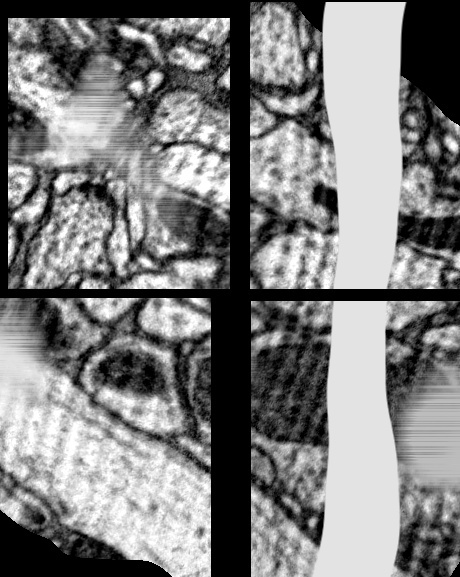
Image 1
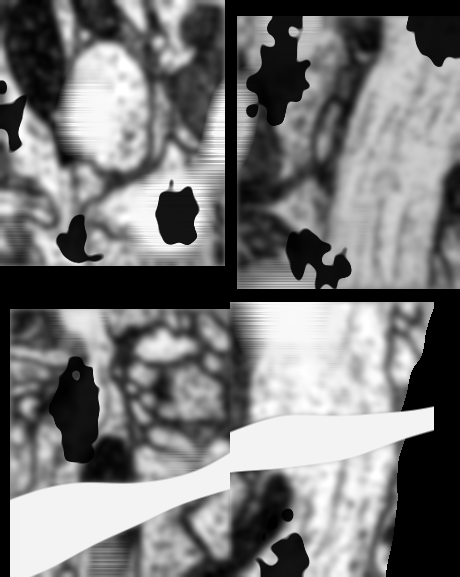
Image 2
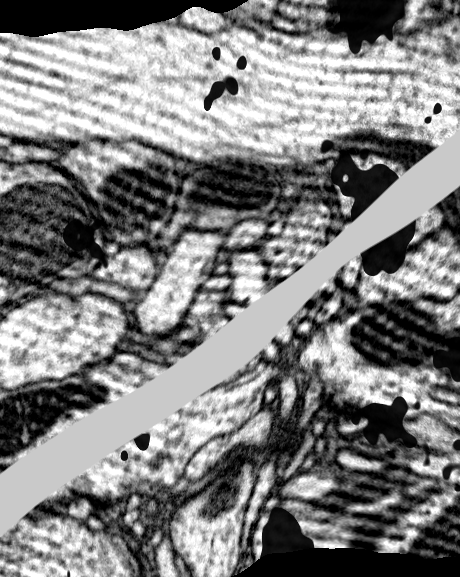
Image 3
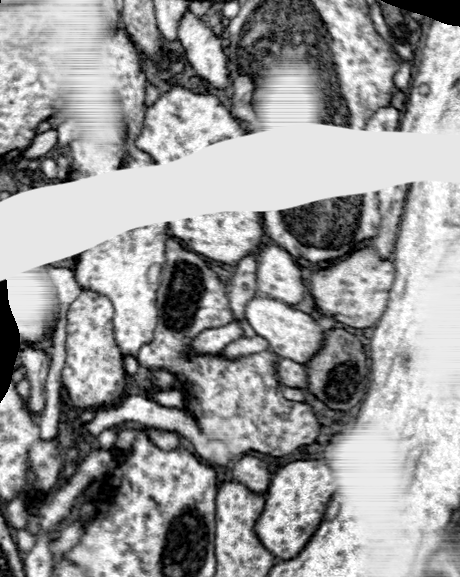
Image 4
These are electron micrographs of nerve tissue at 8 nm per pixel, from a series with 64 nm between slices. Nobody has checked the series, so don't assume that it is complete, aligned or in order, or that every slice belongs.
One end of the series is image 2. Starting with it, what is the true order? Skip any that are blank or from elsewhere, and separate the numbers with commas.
2, 3, 1, 4

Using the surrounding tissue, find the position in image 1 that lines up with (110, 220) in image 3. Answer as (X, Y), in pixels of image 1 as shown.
(178, 371)

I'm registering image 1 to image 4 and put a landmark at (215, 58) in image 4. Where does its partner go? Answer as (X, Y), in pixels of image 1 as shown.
(432, 342)

